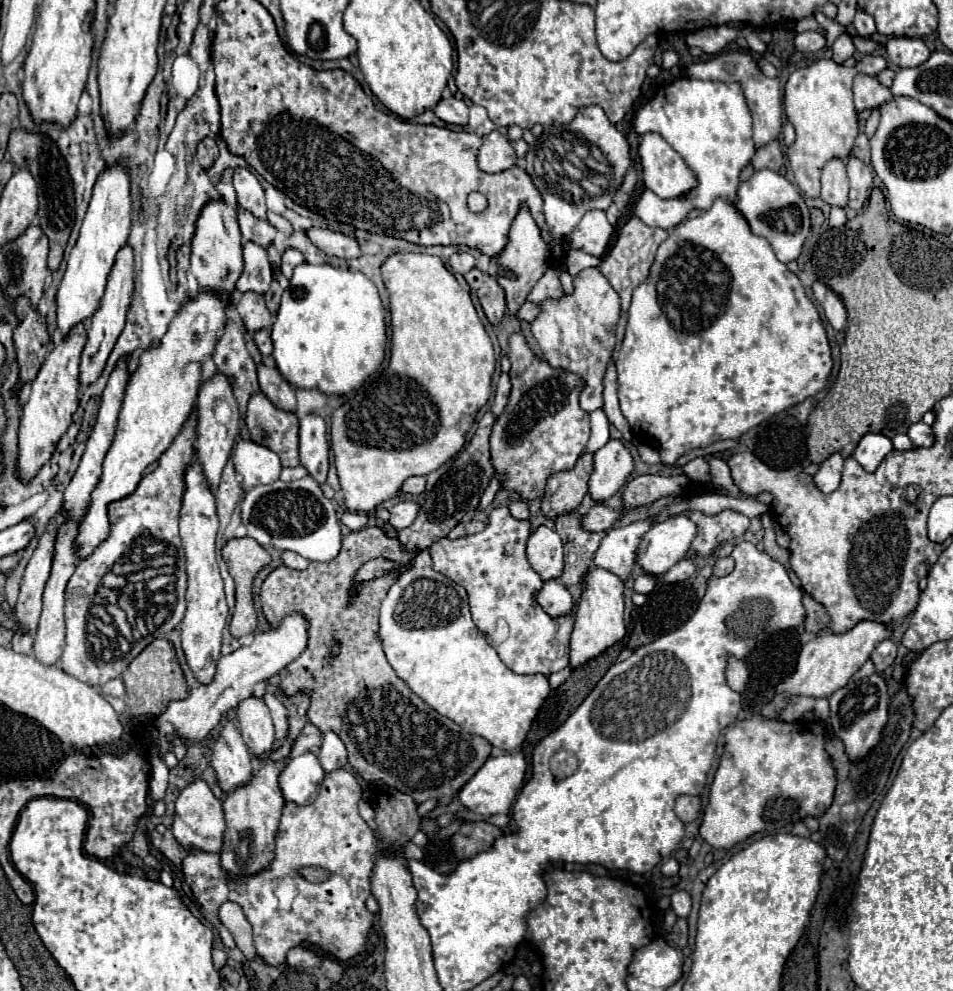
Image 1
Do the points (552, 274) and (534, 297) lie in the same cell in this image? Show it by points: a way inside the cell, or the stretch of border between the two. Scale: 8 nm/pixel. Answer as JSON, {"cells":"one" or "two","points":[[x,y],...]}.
{"cells":"one","points":[[541,286]]}

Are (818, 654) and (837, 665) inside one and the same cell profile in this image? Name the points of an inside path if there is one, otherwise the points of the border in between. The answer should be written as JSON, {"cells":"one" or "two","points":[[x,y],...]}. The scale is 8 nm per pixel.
{"cells":"one","points":[[833,651]]}

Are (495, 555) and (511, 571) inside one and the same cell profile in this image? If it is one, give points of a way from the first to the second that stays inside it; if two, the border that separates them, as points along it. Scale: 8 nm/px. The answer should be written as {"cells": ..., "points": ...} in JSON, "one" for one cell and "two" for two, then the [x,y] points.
{"cells":"one","points":[[504,569]]}

